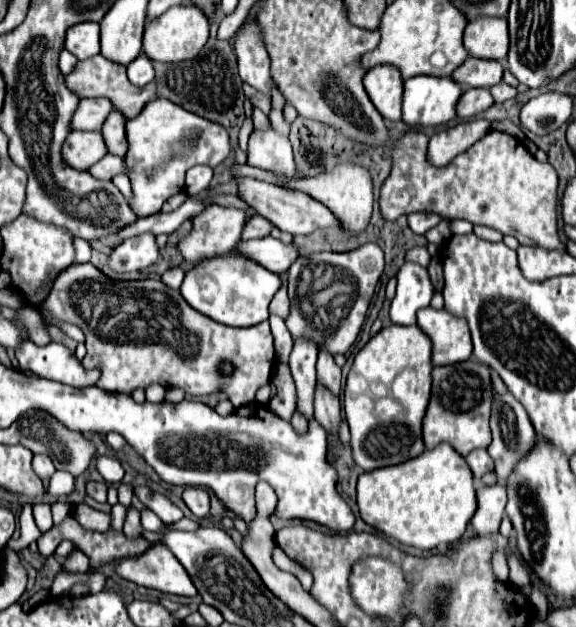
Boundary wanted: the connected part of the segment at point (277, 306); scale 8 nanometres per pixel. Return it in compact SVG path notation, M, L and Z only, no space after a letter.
M280 273L280 279L282 279L282 287L280 291L274 295L272 303L270 303L270 313L278 315L278 317L286 317L286 313L290 311L290 299L286 295L286 283L288 283L288 273Z

